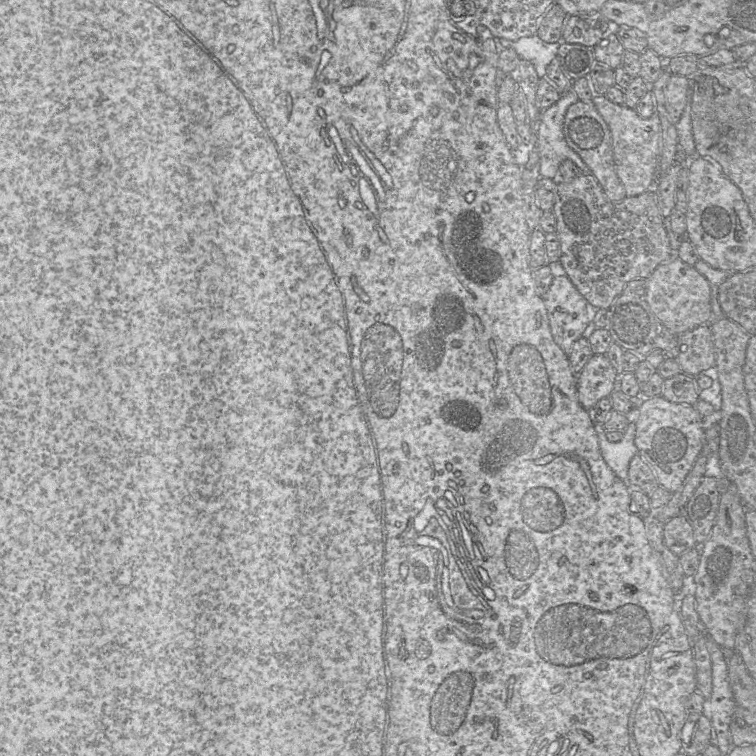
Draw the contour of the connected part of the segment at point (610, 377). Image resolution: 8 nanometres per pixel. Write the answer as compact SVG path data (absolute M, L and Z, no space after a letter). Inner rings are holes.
M594 354L577 376L580 404L589 410L600 399L609 397L618 386L619 376L605 354Z

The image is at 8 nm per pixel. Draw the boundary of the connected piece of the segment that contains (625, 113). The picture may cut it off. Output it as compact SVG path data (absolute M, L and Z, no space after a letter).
M595 95L592 102L606 122L612 136L616 173L624 186L626 196L637 196L654 188L658 181L657 168L662 154L662 128L657 111L649 118L642 118L633 108L611 102L605 95Z

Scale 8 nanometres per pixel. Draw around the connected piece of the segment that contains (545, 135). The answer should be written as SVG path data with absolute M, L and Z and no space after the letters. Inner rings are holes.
M573 89L562 94L553 105L545 109L540 120L530 122L536 135L536 149L540 156L541 177L554 178L558 174L560 164L569 159L574 162L584 174L590 174L590 169L582 158L572 150L564 137L563 124L568 108L579 101Z

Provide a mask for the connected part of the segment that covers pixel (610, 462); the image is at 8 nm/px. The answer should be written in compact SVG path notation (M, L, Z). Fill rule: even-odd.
M630 422L619 442L610 442L606 437L606 429L601 423L594 425L600 451L605 463L623 482L628 483L628 469L631 459L638 453L635 444L636 424Z

